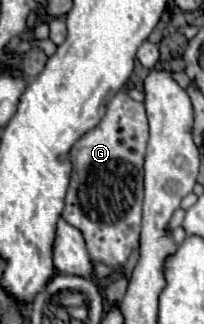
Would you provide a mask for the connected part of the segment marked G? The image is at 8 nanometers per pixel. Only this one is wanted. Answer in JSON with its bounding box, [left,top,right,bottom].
[62,91,148,273]

